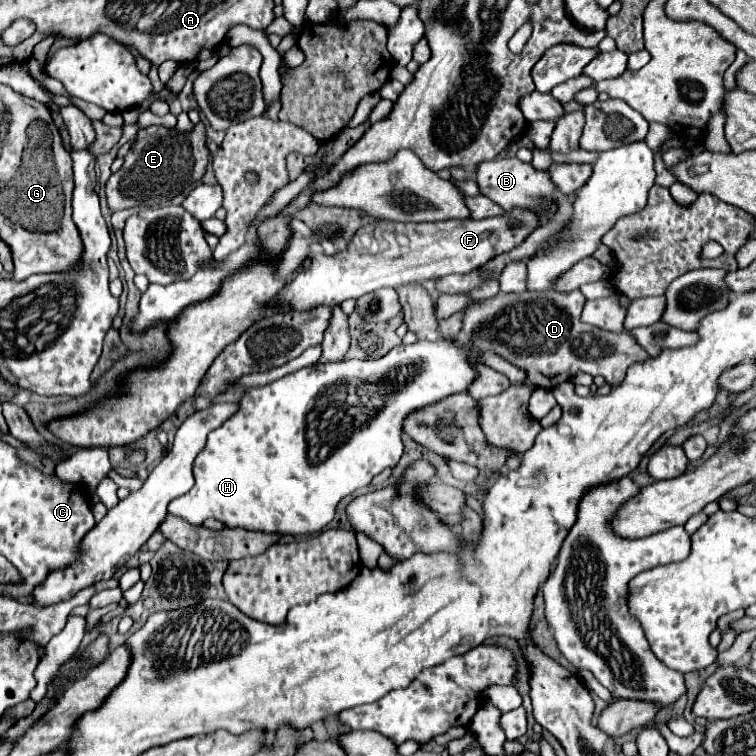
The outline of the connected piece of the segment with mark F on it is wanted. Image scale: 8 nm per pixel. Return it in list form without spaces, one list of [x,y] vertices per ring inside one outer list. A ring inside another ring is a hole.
[[[514,208],[504,216],[484,220],[468,218],[422,224],[392,224],[390,220],[378,220],[362,226],[344,252],[336,256],[314,252],[310,266],[280,292],[278,300],[288,304],[284,312],[308,310],[316,304],[334,306],[346,298],[360,298],[384,286],[396,288],[400,284],[436,280],[448,274],[468,274],[494,256],[522,244],[524,238],[538,228],[538,218],[540,216],[534,212]]]

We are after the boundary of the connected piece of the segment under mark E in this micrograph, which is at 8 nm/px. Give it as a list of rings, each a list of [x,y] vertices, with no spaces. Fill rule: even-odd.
[[[202,122],[188,134],[182,134],[178,130],[166,130],[164,126],[140,128],[122,168],[106,182],[108,208],[112,212],[118,212],[132,206],[158,206],[170,202],[184,188],[200,182],[208,166],[208,156],[210,150],[206,148]]]

